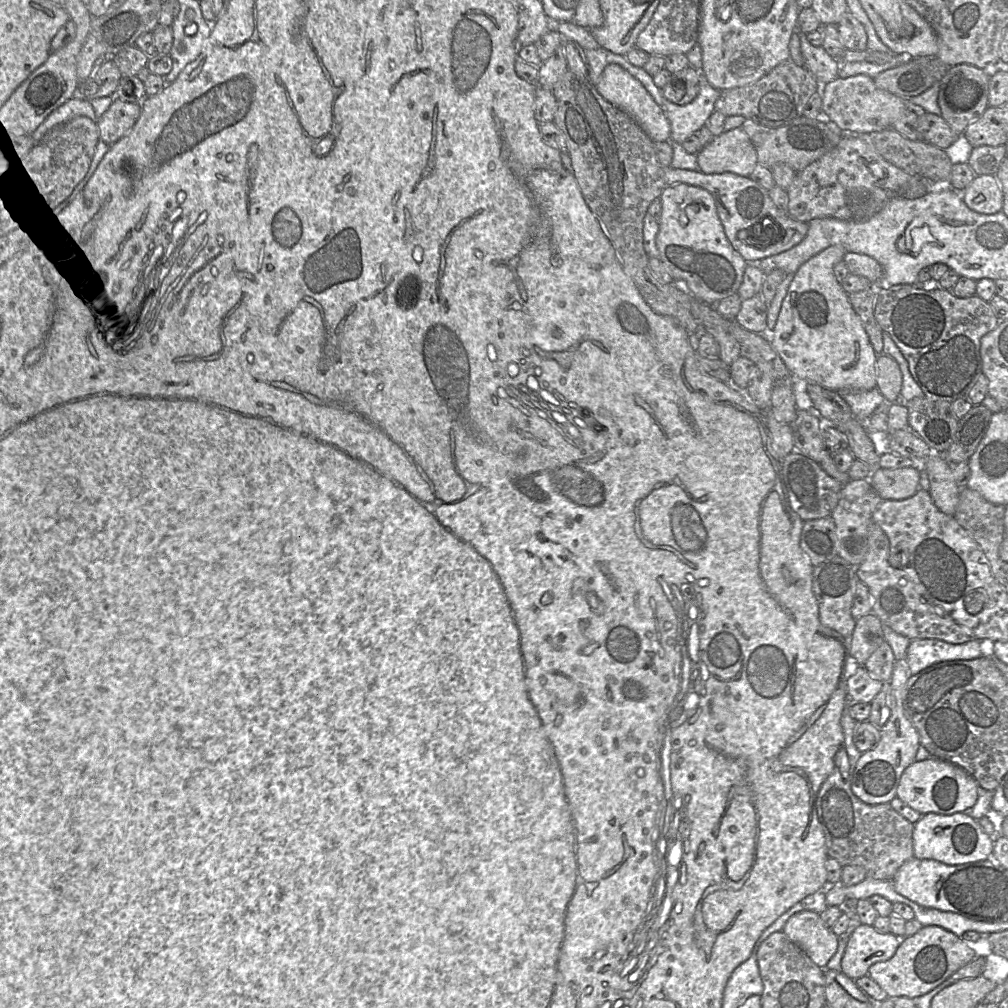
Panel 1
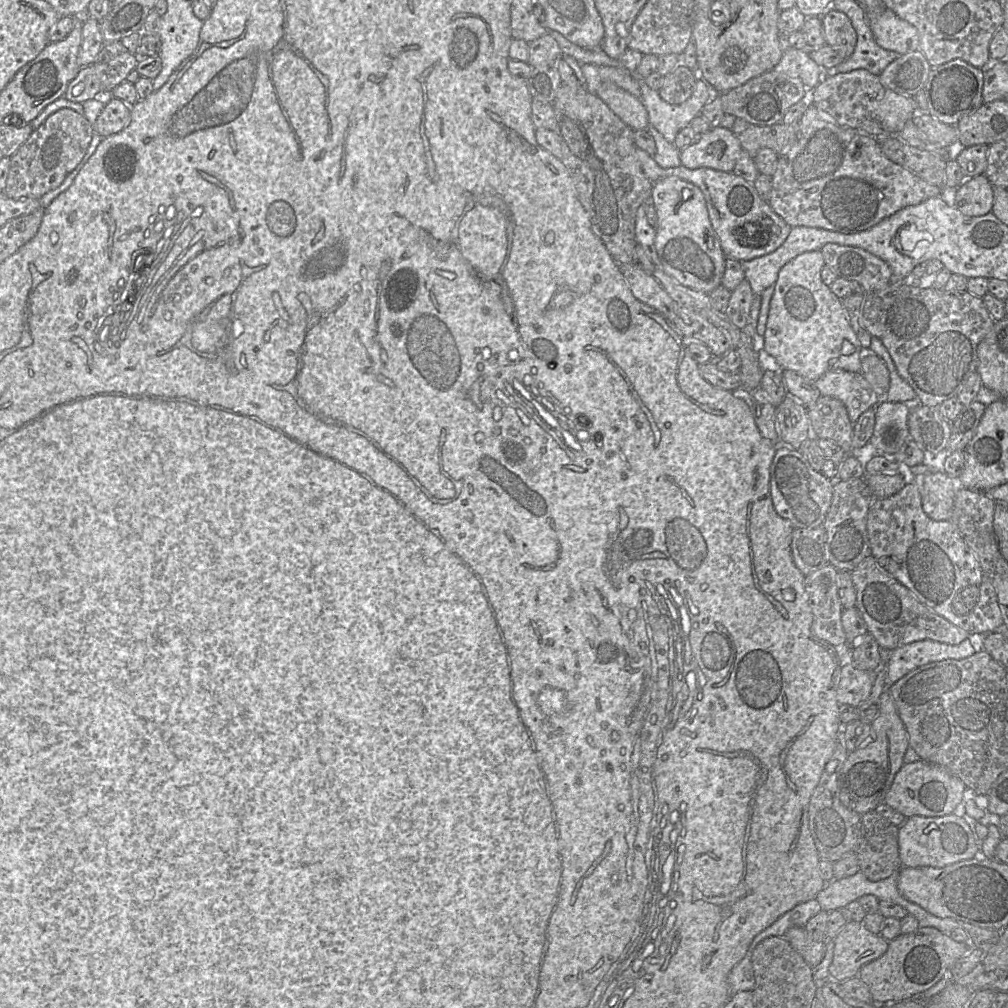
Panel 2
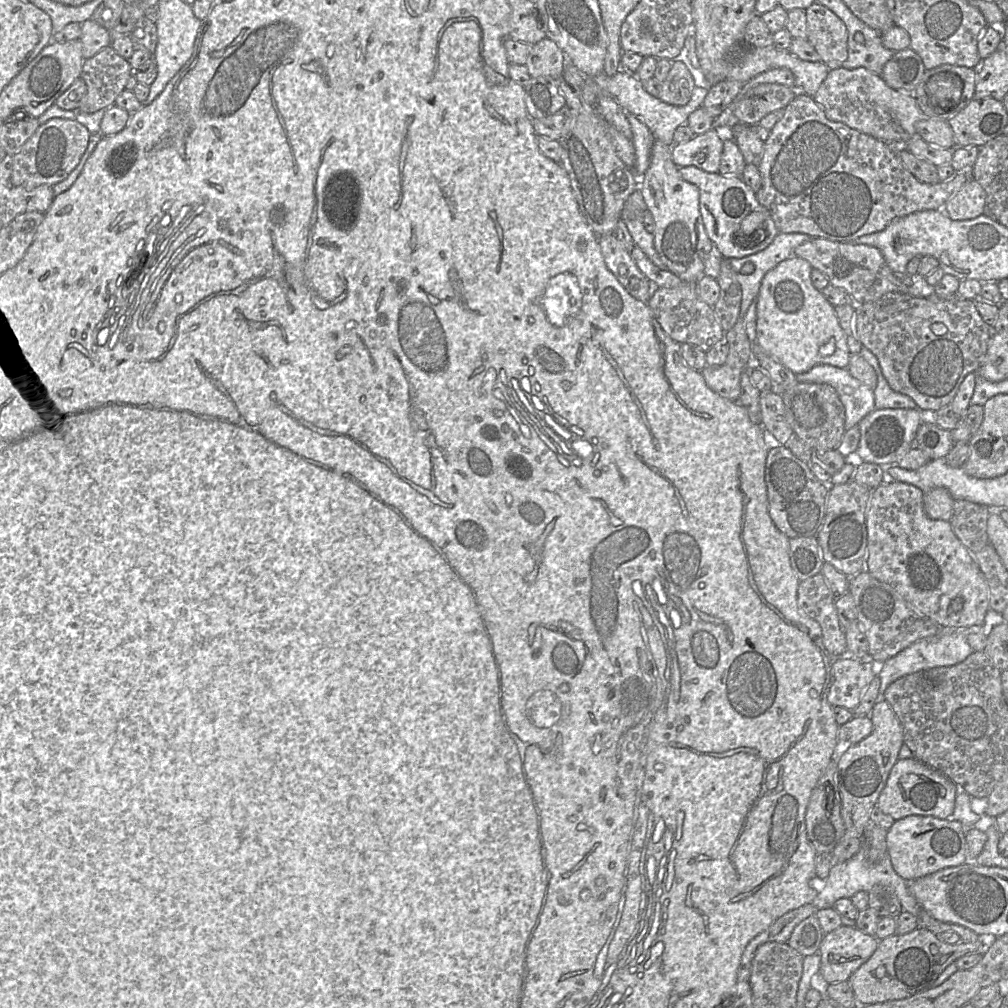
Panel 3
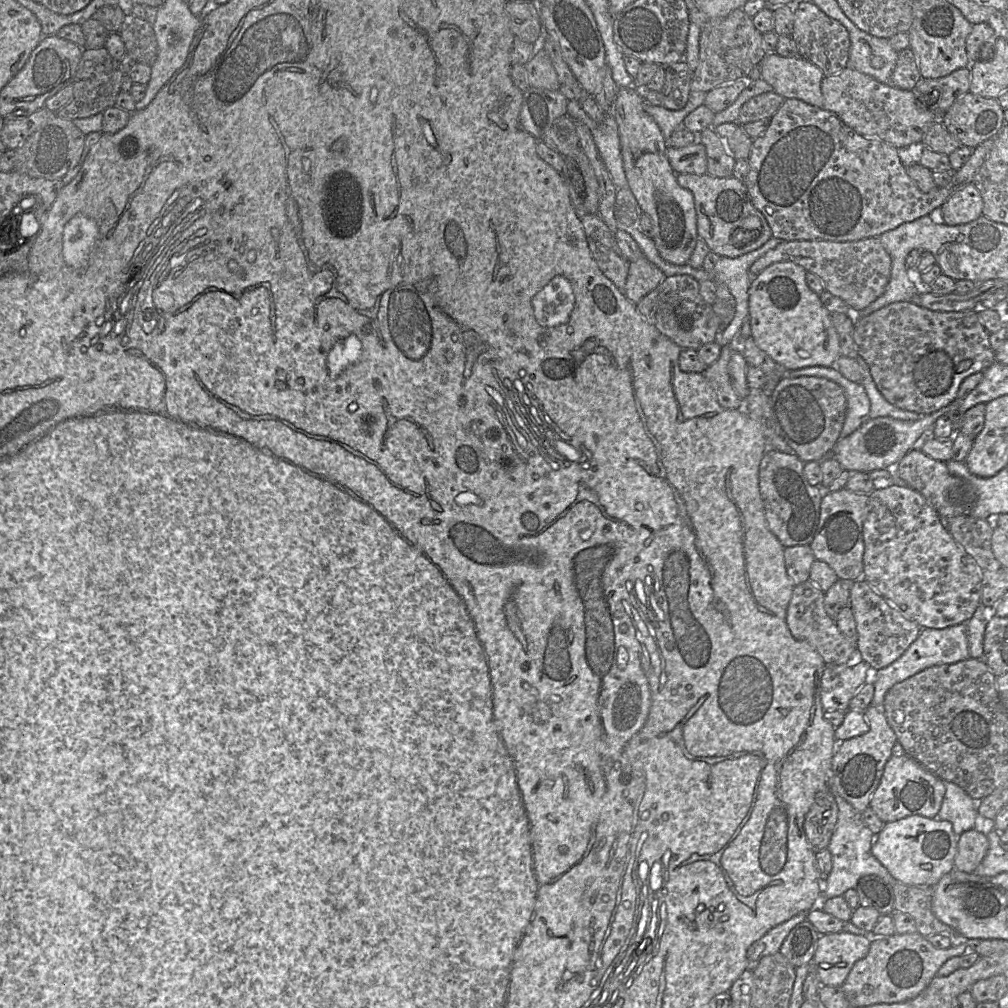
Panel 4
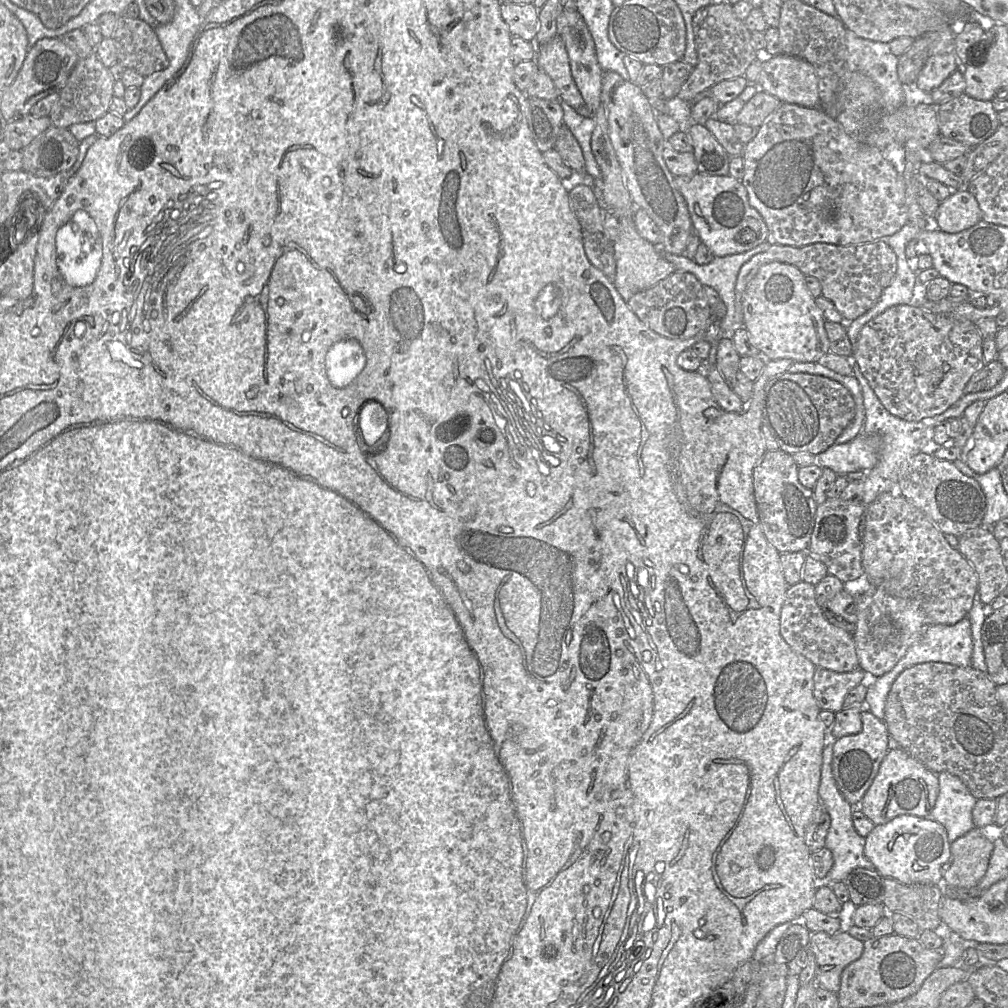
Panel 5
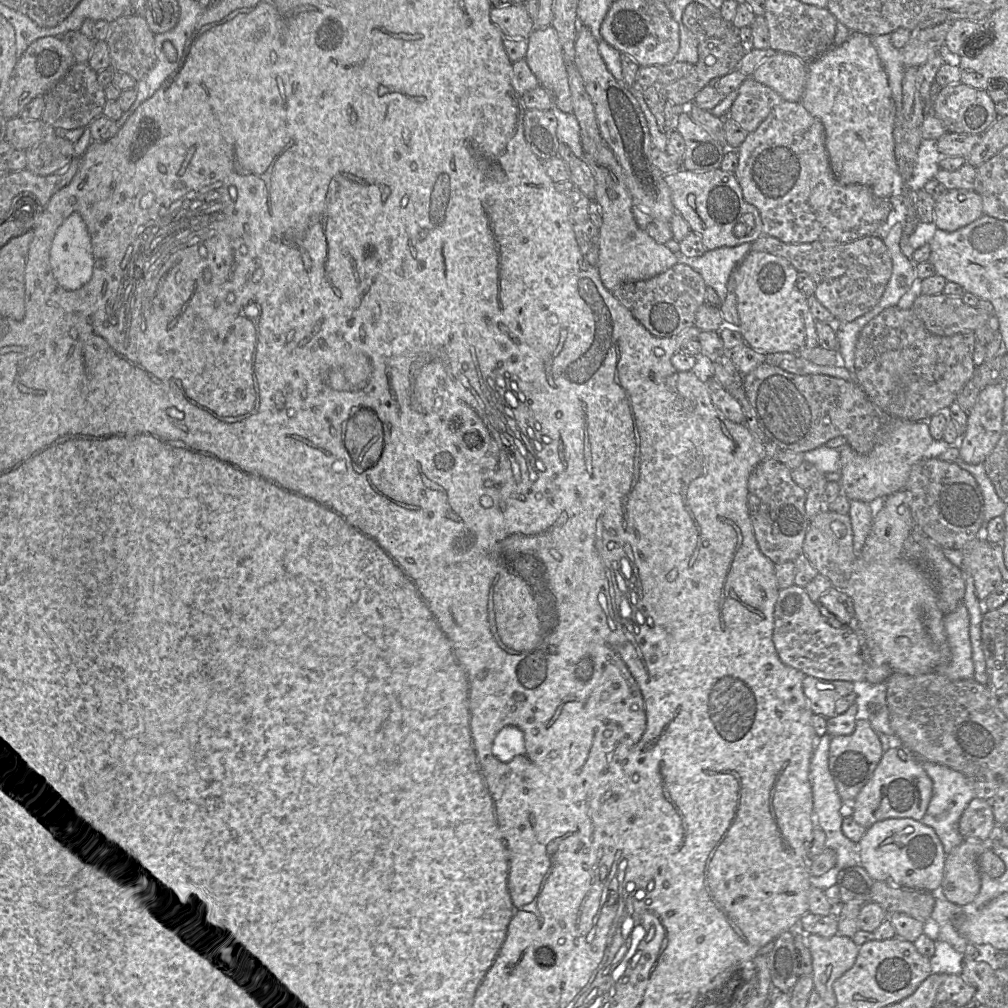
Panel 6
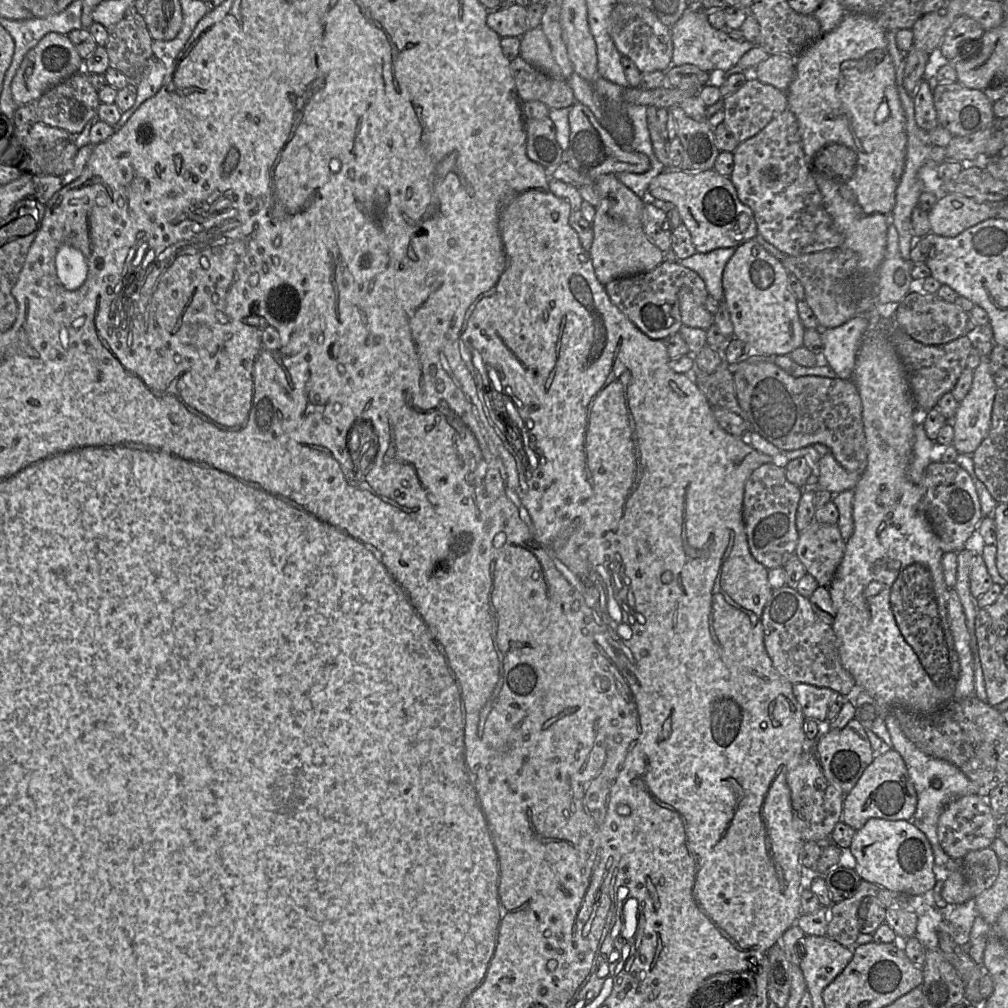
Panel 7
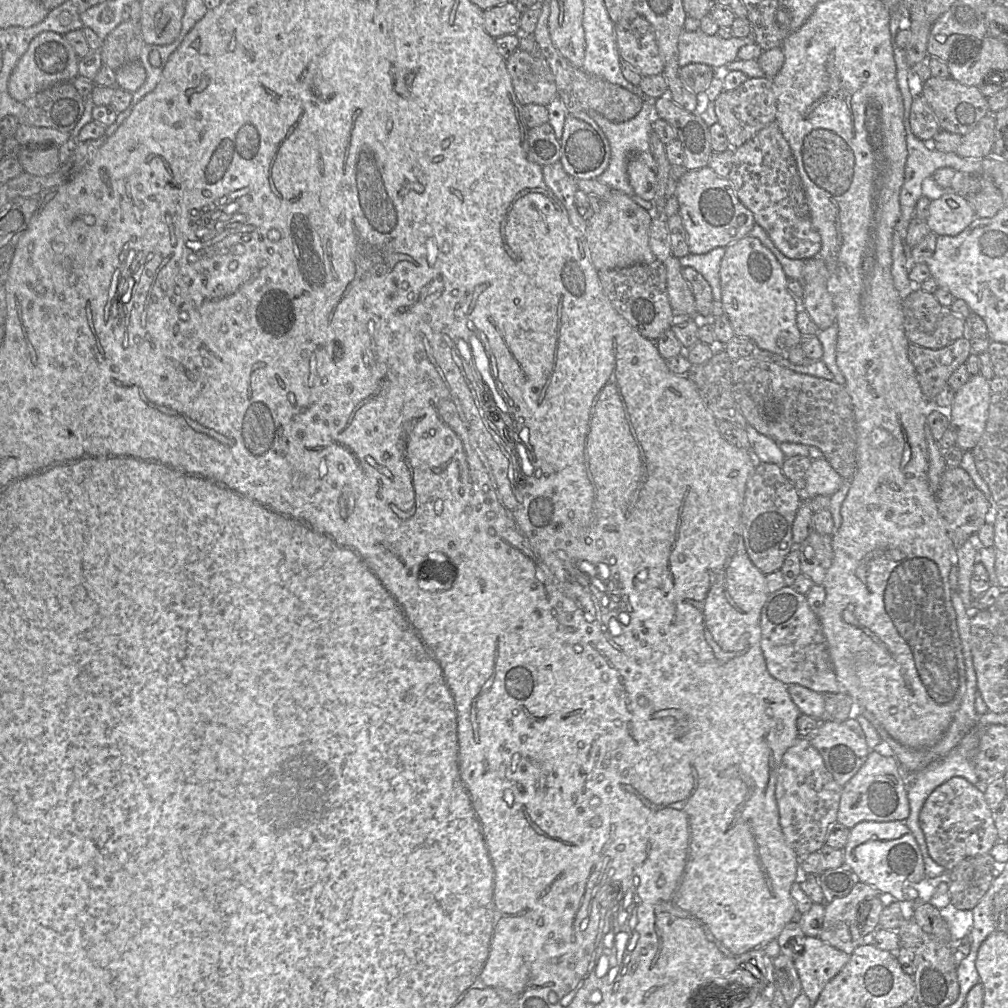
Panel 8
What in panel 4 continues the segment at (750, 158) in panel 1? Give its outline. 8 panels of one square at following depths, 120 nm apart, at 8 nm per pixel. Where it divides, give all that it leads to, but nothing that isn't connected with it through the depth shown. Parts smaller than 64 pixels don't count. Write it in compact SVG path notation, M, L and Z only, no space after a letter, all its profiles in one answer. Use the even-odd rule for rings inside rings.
M698 141L681 148L667 146L666 155L676 174L702 175L707 173L706 150Z

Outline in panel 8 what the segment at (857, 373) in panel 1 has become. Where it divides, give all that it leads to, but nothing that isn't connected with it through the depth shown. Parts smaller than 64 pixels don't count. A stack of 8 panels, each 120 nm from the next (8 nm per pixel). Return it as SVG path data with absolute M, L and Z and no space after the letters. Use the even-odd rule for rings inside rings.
M746 235L728 245L720 263L719 275L721 303L735 335L749 338L761 350L781 356L799 346L802 334L796 324L796 306L787 289L787 276L775 256L757 238Z

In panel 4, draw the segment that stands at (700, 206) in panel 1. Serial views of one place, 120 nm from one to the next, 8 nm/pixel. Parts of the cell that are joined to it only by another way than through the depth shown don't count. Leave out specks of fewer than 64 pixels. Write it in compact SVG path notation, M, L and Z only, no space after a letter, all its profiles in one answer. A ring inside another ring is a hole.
M634 86L620 87L617 90L615 101L610 108L612 115L618 125L618 134L623 160L623 168L628 182L628 187L635 196L643 213L646 213L652 222L654 244L660 256L667 262L676 265L684 265L695 248L698 240L697 217L694 205L694 197L690 190L681 187L676 180L666 155L667 141L654 119L643 109L644 98L641 89Z

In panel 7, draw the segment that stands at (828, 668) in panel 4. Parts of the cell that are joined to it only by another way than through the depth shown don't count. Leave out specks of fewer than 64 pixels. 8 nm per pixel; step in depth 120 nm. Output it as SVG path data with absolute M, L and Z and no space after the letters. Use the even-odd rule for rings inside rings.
M806 683L793 684L793 693L802 708L804 717L827 722L827 712L834 691Z

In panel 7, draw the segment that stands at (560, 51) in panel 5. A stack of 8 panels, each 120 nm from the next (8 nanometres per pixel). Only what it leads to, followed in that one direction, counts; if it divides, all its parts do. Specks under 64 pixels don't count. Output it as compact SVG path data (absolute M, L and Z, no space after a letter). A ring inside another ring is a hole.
M540 26L527 30L520 38L520 56L531 66L556 80L563 80L550 43Z

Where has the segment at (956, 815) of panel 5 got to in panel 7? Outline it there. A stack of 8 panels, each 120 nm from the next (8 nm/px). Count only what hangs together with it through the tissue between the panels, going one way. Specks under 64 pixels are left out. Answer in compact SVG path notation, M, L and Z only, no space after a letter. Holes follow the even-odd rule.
M888 713L886 715L885 723L890 734L892 748L901 755L917 795L917 806L911 822L928 839L934 856L934 864L937 866L944 866L948 863L950 857L943 851L938 841L937 824L939 816L944 807L952 799L964 795L977 794L977 787L952 763L928 756L918 749L903 734L893 714Z

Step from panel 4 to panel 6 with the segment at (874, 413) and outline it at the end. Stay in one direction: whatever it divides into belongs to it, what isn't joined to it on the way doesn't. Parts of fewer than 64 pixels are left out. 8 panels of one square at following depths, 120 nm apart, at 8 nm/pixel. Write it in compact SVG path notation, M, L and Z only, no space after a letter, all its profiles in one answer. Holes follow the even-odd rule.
M876 407L880 427L876 442L867 455L857 454L848 444L838 447L840 455L840 478L838 480L848 499L877 504L892 493L902 490L908 480L912 466L925 457L927 448L934 439L929 432L929 421L909 422L890 416Z

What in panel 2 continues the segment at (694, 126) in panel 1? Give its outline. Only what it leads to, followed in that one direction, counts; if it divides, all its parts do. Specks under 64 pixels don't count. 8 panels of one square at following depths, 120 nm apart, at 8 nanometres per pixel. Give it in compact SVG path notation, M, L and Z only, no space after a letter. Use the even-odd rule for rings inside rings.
M639 79L641 97L640 100L648 113L649 127L655 128L670 143L673 143L677 133L689 126L691 120L701 113L703 106L709 102L712 97L712 91L707 83L702 79L696 80L692 95L682 104L669 104L664 101L658 91L651 89L643 79Z

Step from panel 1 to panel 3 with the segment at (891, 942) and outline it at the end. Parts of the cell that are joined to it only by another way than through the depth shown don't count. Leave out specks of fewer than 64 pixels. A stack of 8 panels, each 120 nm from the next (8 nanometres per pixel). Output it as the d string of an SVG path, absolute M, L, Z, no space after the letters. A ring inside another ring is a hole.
M844 926L826 933L821 941L818 953L821 956L819 974L828 984L847 981L850 976L875 952L879 940L861 932L856 927Z

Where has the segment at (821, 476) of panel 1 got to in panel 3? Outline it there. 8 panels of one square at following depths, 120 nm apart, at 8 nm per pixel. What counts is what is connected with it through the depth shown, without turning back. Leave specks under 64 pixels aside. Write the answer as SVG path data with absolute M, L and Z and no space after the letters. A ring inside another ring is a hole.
M781 446L768 452L765 469L769 515L788 538L816 536L823 523L829 493L824 483L788 448Z

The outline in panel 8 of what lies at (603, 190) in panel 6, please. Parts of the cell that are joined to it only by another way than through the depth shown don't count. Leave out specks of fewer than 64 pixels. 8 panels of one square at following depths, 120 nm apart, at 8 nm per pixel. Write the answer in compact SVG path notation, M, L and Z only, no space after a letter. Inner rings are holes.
M611 189L607 197L601 198L602 207L587 220L584 237L590 260L596 270L626 268L636 264L650 264L656 260L649 246L649 230L652 222L650 213L623 192Z

